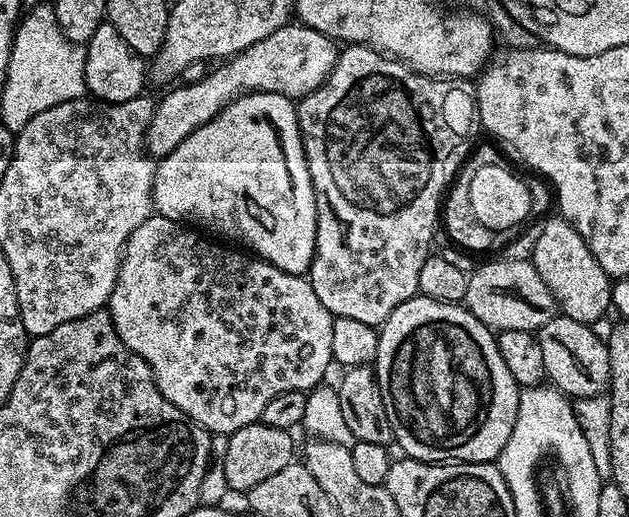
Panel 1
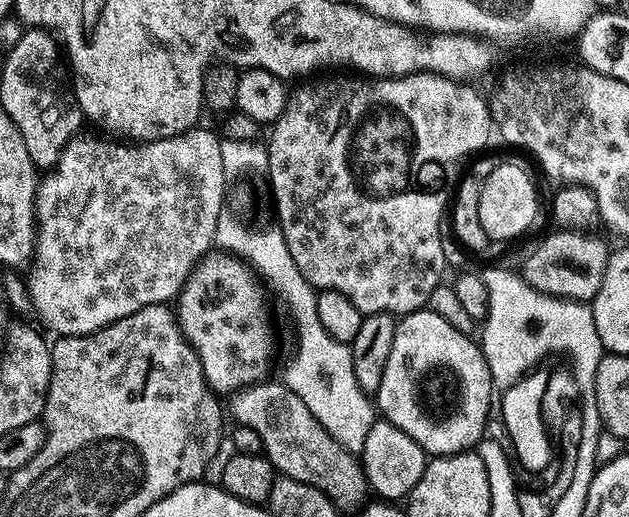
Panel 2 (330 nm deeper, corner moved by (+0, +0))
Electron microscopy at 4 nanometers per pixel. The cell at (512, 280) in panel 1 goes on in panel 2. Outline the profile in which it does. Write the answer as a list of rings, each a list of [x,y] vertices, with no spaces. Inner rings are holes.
[[[552,230],[552,233],[529,254],[524,260],[522,275],[525,282],[534,290],[547,296],[561,296],[564,300],[591,302],[602,286],[602,278],[606,274],[606,266],[610,255],[610,247],[600,236],[592,236],[588,230]]]

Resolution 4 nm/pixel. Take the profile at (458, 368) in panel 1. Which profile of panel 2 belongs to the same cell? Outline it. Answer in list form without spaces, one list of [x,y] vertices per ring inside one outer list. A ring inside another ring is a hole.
[[[425,306],[419,312],[410,312],[406,316],[399,317],[396,333],[394,334],[394,346],[390,346],[390,359],[386,362],[386,370],[382,374],[382,386],[374,393],[374,400],[378,405],[379,415],[394,426],[398,426],[398,430],[410,434],[410,438],[414,438],[414,442],[418,442],[418,446],[422,446],[425,453],[431,454],[433,457],[452,456],[455,452],[466,452],[475,449],[480,441],[485,439],[484,427],[488,424],[488,407],[491,404],[493,407],[494,404],[492,375],[479,343],[469,333],[454,330],[454,326],[450,326],[450,322],[445,322],[439,314],[434,314]]]

